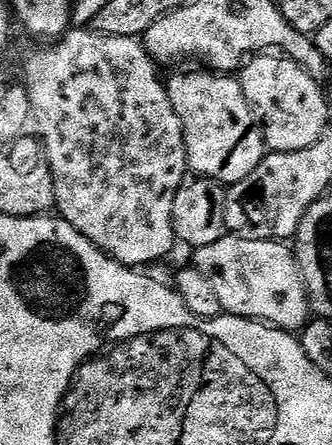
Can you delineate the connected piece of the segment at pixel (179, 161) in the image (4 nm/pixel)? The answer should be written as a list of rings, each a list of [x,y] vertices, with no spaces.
[[[76,26],[64,33],[55,41],[53,48],[40,52],[28,64],[28,80],[26,87],[30,106],[32,107],[32,119],[38,139],[44,146],[44,153],[48,156],[50,170],[54,178],[54,194],[56,195],[55,211],[60,219],[70,222],[74,230],[78,230],[94,246],[98,246],[107,256],[120,264],[129,266],[144,266],[140,264],[152,264],[163,256],[172,252],[172,247],[177,247],[178,241],[174,234],[174,194],[178,194],[178,186],[182,186],[184,177],[189,175],[188,151],[184,145],[184,131],[180,116],[174,114],[174,106],[170,106],[170,98],[165,81],[160,80],[158,65],[152,59],[152,55],[145,50],[143,43],[134,36],[107,36],[101,32],[94,32],[84,26]]]

